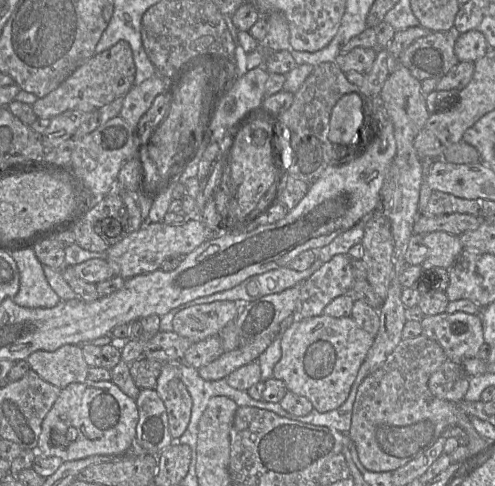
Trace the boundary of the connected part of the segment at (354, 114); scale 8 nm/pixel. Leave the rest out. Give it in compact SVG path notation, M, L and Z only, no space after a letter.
M358 94L342 96L332 109L329 121L329 140L339 145L365 146L371 133L370 119L365 126L363 99Z

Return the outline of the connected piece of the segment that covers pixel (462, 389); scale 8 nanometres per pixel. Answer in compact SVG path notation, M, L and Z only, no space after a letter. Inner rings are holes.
M446 360L430 376L428 387L435 397L459 403L468 391L470 378L461 363Z

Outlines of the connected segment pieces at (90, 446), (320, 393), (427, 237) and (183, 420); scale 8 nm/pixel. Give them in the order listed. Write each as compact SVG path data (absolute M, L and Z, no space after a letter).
M110 381L71 383L60 394L42 422L37 452L46 457L59 457L63 462L79 460L94 455L123 456L136 439L139 412L134 399L127 396Z
M322 314L297 319L281 337L281 358L273 369L273 377L282 380L287 391L306 397L318 412L329 412L348 398L373 342L374 337L351 316L335 318Z
M443 231L424 234L423 241L428 249L423 267L448 270L463 250L459 236Z
M162 364L156 392L165 405L171 437L179 439L191 418L192 398L174 365Z

